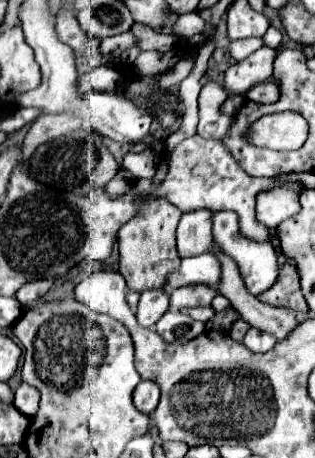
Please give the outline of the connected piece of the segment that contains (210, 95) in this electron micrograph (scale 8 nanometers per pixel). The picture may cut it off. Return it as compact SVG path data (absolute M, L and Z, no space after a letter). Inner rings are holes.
M208 77L208 83L202 87L198 105L200 105L200 123L198 135L204 139L222 139L230 125L230 115L220 113L220 105L226 101L228 93L214 79Z

